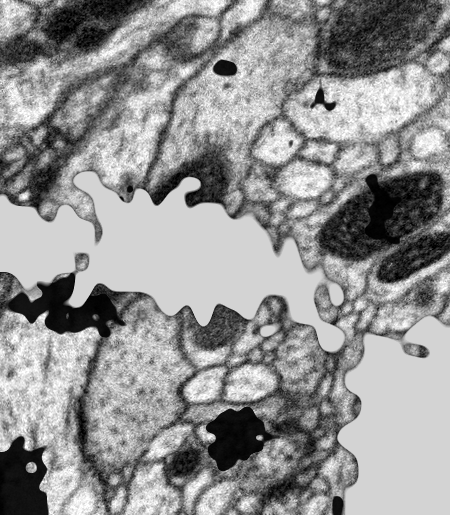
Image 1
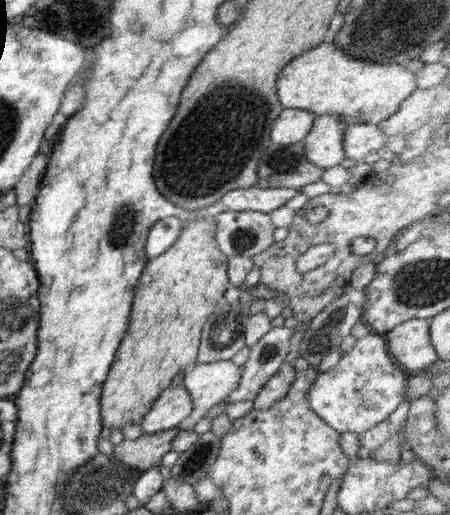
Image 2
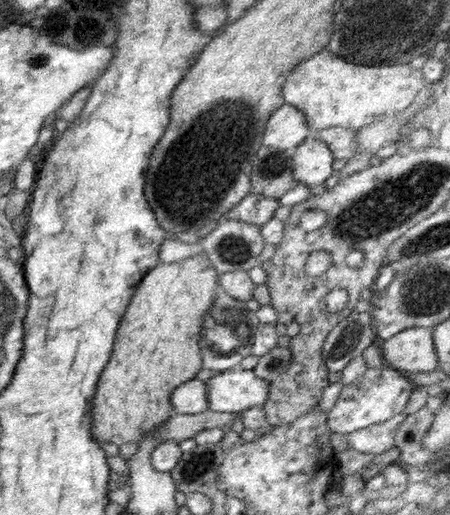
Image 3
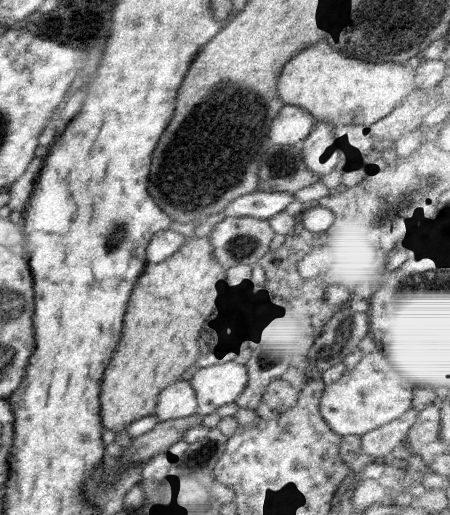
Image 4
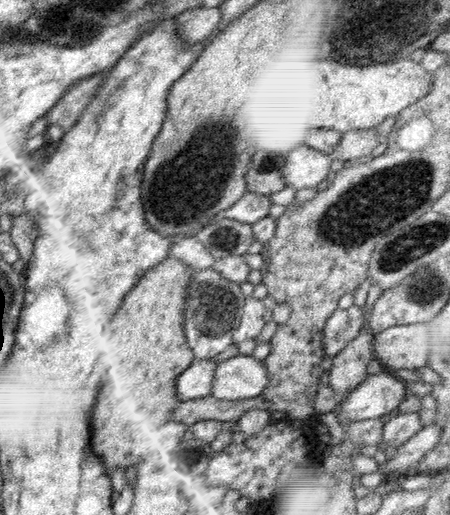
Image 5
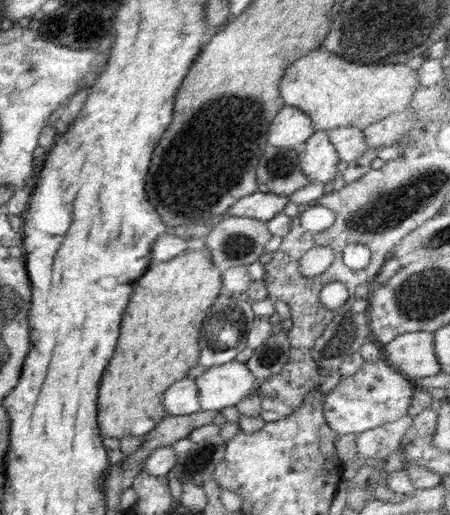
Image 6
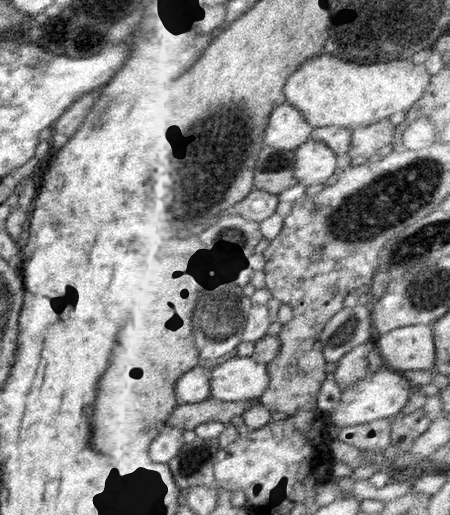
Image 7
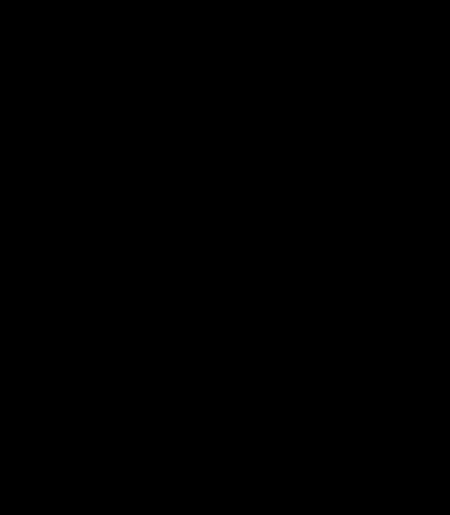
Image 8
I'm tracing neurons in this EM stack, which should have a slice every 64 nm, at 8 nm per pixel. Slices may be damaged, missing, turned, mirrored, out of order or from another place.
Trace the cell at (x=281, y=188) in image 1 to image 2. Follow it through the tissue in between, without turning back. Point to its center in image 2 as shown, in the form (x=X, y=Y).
(x=324, y=144)

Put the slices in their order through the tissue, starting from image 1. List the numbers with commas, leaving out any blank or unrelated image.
1, 5, 7, 3, 6, 4, 2

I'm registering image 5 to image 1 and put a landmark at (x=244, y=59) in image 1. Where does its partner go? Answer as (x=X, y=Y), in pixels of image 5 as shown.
(x=246, y=47)

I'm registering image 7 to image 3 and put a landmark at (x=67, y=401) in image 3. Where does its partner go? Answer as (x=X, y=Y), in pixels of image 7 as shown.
(x=71, y=406)

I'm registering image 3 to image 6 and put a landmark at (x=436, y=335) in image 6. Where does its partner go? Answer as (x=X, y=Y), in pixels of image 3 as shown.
(x=437, y=332)

